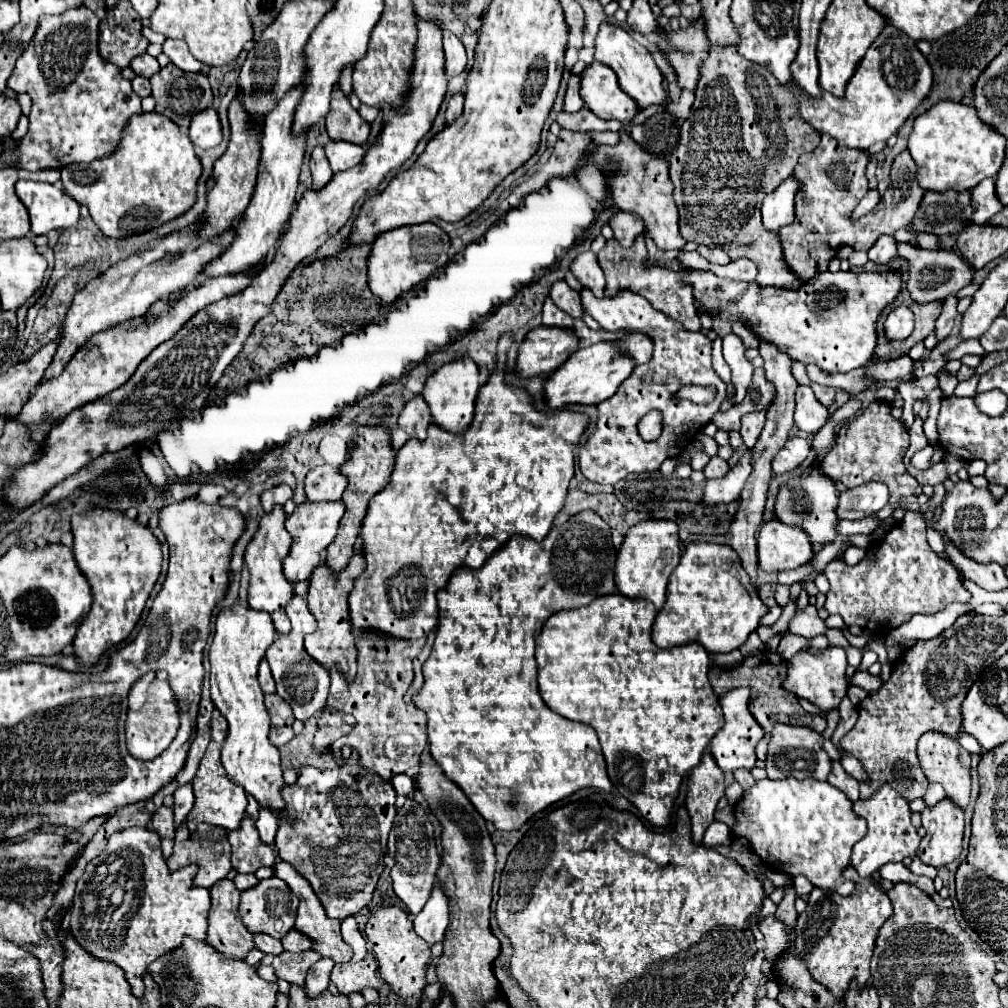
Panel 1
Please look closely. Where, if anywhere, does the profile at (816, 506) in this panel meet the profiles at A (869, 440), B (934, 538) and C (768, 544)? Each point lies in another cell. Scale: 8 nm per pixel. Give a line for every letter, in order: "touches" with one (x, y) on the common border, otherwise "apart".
A: touches (823, 472)
B: apart
C: touches (801, 529)

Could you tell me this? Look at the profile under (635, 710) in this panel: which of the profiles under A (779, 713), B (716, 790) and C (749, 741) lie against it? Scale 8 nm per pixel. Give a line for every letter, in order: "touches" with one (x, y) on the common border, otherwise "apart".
A: touches (710, 681)
B: touches (699, 761)
C: touches (721, 724)

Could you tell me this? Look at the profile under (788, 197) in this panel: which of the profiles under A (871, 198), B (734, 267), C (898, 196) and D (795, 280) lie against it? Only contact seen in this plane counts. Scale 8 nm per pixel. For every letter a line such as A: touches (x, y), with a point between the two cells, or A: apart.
A: apart
B: apart
C: touches (794, 202)
D: touches (762, 203)

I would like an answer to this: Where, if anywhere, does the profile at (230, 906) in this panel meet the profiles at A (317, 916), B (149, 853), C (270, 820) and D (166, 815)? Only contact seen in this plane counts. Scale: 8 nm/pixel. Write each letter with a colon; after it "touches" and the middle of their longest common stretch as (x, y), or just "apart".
A: apart
B: touches (208, 913)
C: apart
D: apart

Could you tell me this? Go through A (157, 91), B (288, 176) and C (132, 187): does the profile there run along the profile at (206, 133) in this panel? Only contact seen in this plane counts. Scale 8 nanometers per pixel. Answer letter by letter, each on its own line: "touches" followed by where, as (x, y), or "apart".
A: touches (195, 114)
B: apart
C: touches (191, 141)

